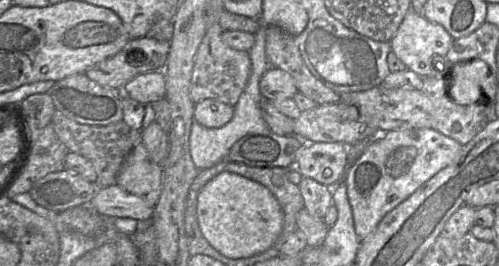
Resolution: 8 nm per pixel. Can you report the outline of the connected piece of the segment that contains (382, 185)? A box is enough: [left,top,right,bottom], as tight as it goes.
[344,128,461,240]

